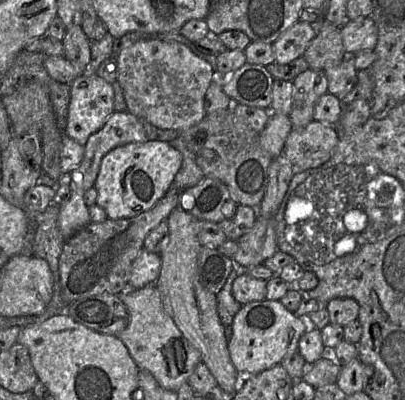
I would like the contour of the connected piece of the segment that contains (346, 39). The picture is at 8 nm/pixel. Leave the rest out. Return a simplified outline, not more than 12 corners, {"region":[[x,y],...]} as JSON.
{"region":[[371,17],[348,20],[340,32],[346,54],[374,50]]}

